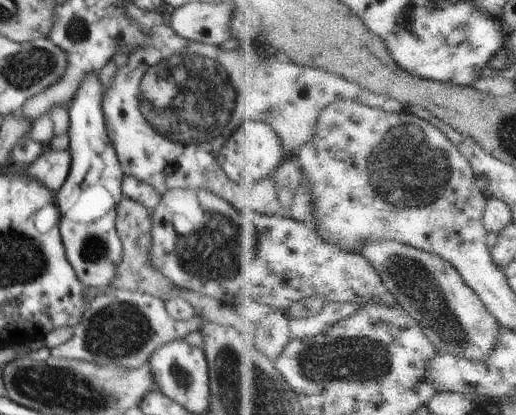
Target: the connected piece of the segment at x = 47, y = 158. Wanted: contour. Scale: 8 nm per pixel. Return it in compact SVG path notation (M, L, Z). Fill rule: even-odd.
M50 150L42 153L23 172L29 178L35 178L45 188L57 193L65 183L71 168L71 152L69 150Z

